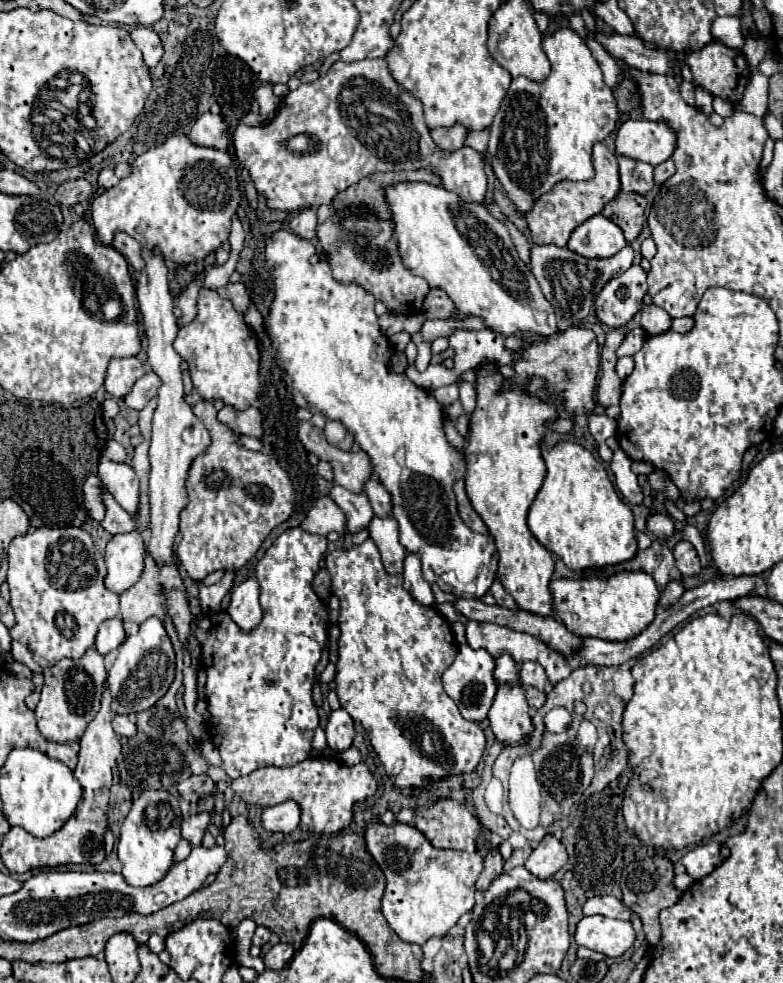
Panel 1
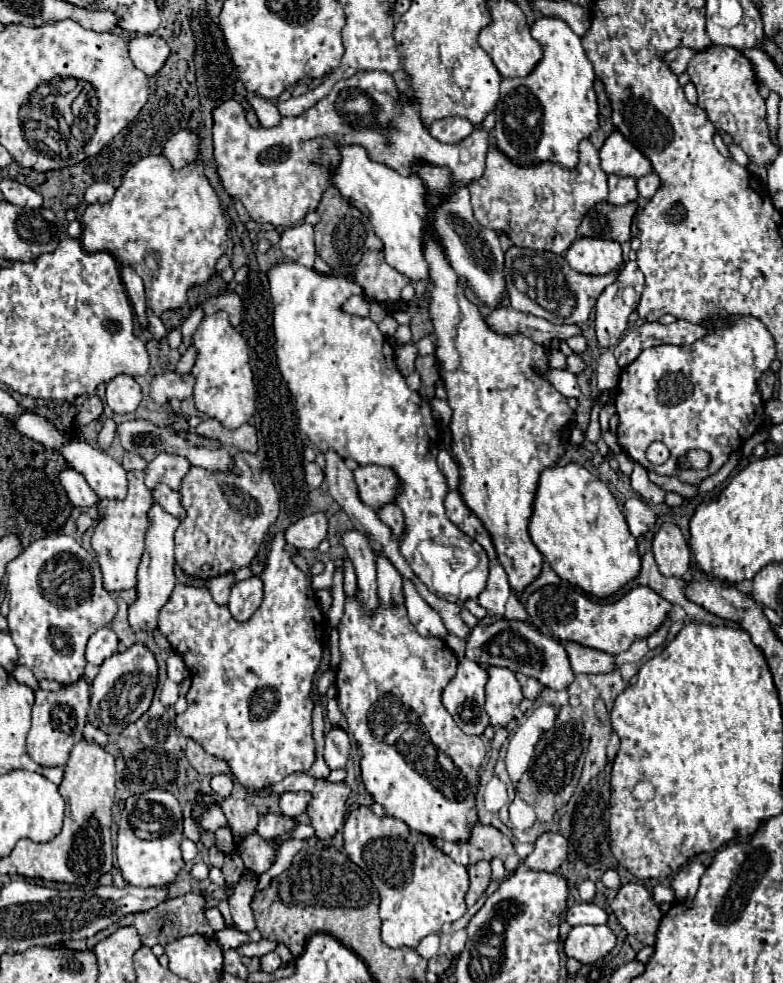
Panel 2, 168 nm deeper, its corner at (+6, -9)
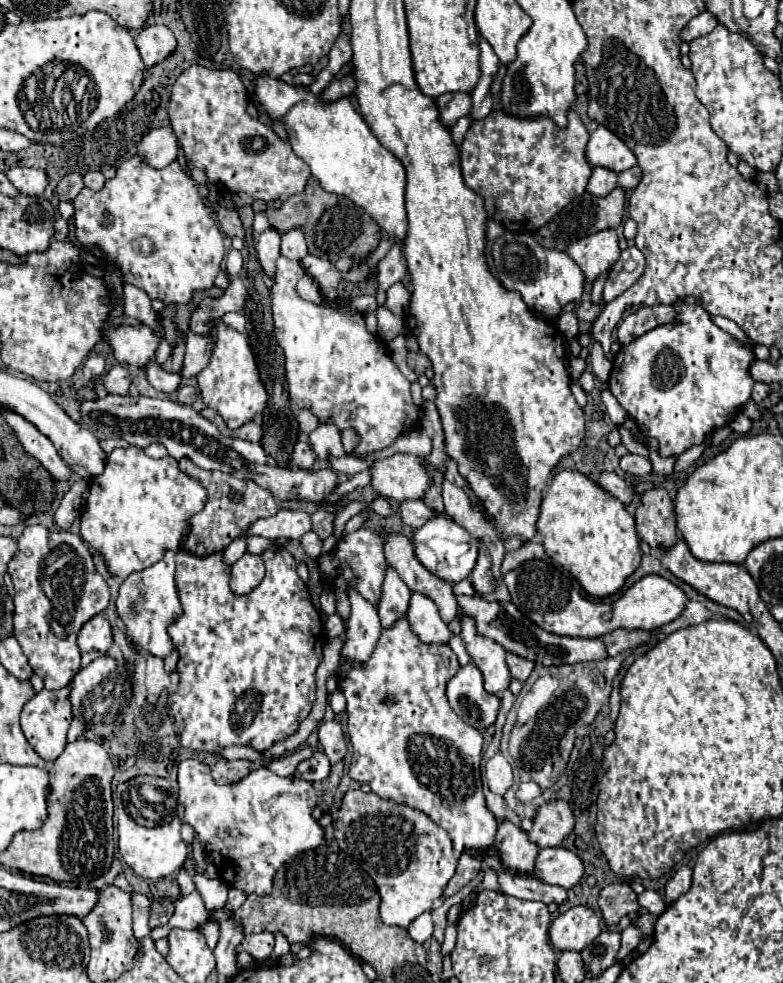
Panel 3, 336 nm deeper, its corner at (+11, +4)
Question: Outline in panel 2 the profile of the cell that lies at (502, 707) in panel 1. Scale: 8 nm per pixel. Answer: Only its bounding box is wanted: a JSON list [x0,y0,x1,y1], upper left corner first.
[485,667,523,727]

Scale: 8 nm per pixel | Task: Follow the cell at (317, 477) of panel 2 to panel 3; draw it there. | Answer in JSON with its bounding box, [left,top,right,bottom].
[292,440,316,470]

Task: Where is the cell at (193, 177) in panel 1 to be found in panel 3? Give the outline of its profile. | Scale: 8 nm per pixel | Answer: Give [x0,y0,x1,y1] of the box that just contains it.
[74,156,224,304]

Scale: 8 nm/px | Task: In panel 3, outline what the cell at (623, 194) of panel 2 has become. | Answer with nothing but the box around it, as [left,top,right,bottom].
[586,166,618,196]

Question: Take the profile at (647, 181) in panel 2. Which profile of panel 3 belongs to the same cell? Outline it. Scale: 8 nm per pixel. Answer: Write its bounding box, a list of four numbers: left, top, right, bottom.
[618,166,640,190]

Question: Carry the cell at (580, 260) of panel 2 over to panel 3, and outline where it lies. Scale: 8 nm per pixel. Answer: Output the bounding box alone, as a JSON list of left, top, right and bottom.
[566,230,620,284]

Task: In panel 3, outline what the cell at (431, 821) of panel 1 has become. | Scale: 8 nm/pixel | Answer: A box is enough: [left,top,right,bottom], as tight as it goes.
[496,820,538,872]

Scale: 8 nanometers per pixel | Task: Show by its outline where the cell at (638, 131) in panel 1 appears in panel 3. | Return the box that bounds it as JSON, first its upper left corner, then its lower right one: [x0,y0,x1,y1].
[586,126,636,174]

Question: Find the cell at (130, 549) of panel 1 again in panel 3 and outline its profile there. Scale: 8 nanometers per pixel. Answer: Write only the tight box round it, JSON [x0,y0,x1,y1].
[80,446,206,578]

